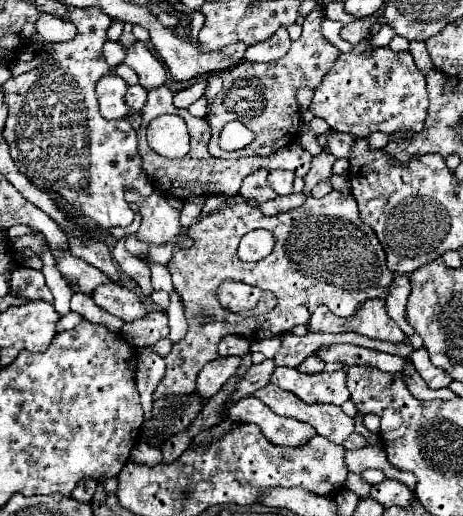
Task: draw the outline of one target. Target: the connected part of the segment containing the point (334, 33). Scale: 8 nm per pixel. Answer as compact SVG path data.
M324 16L322 21L322 34L341 53L345 53L350 51L353 46L340 37L342 26L343 24L341 22L329 20L326 16Z

